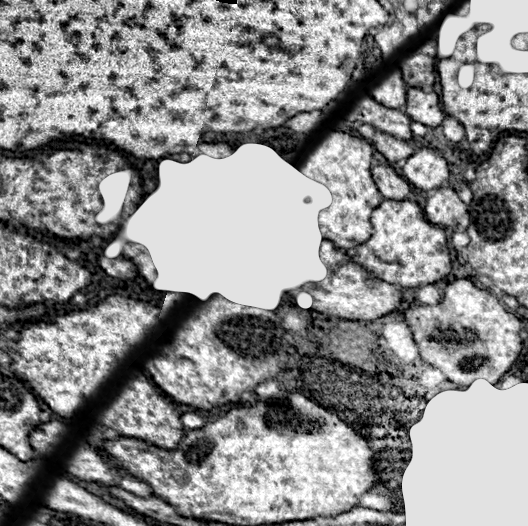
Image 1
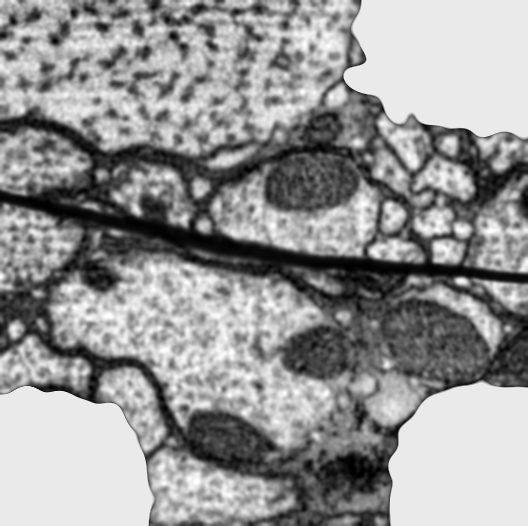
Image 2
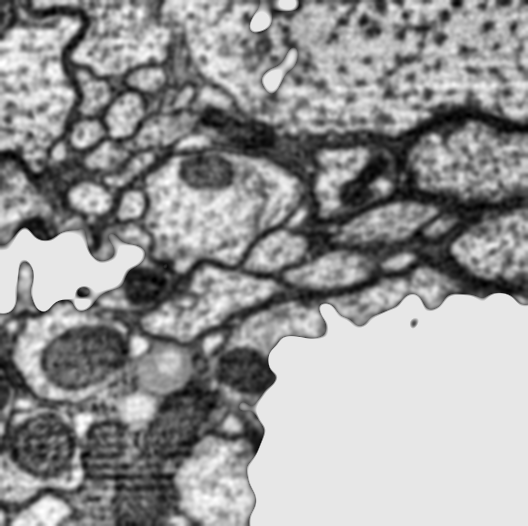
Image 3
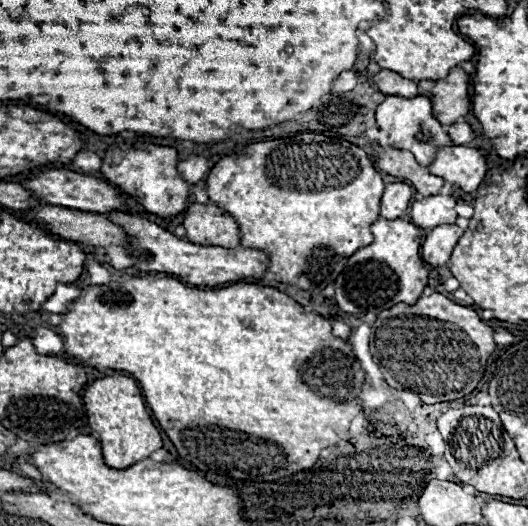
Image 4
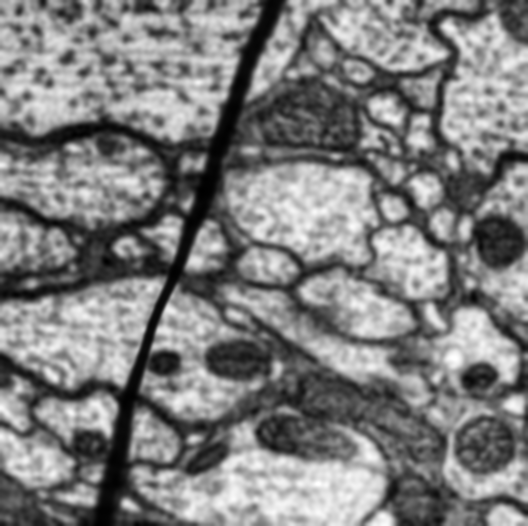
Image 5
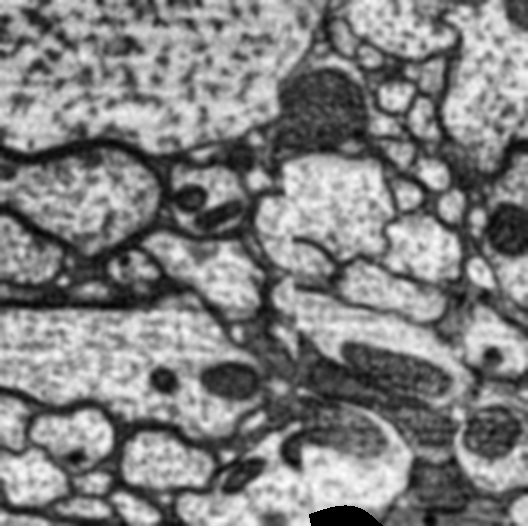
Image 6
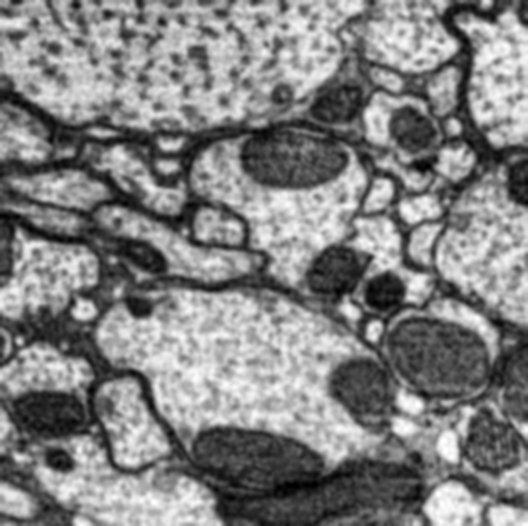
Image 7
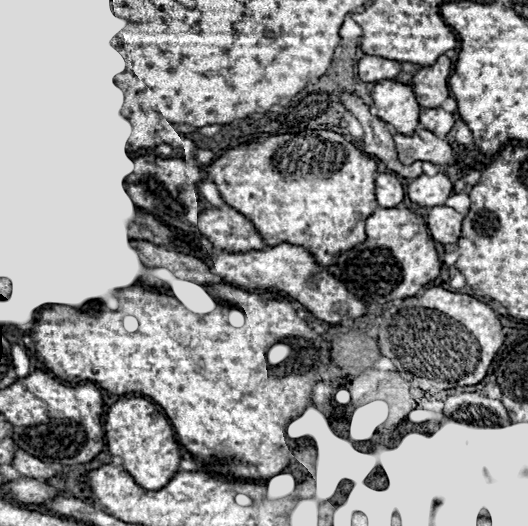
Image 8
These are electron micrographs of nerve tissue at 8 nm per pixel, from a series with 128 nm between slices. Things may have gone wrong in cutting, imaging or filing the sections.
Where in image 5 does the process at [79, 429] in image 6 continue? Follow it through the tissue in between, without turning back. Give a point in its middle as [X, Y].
[92, 429]

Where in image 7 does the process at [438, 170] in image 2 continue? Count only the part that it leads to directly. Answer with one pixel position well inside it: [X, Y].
[456, 160]

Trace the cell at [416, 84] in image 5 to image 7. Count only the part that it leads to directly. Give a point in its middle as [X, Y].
[444, 91]

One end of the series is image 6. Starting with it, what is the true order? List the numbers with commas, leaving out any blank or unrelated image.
6, 5, 1, 3, 8, 2, 4, 7

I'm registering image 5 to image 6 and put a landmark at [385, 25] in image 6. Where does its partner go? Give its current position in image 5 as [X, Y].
[372, 38]

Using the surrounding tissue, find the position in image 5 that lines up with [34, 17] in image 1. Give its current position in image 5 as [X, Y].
[43, 2]

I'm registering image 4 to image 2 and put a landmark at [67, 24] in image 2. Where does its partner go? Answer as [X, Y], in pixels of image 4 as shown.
[69, 10]

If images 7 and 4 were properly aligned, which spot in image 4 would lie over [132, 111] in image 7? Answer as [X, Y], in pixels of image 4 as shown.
[147, 117]

